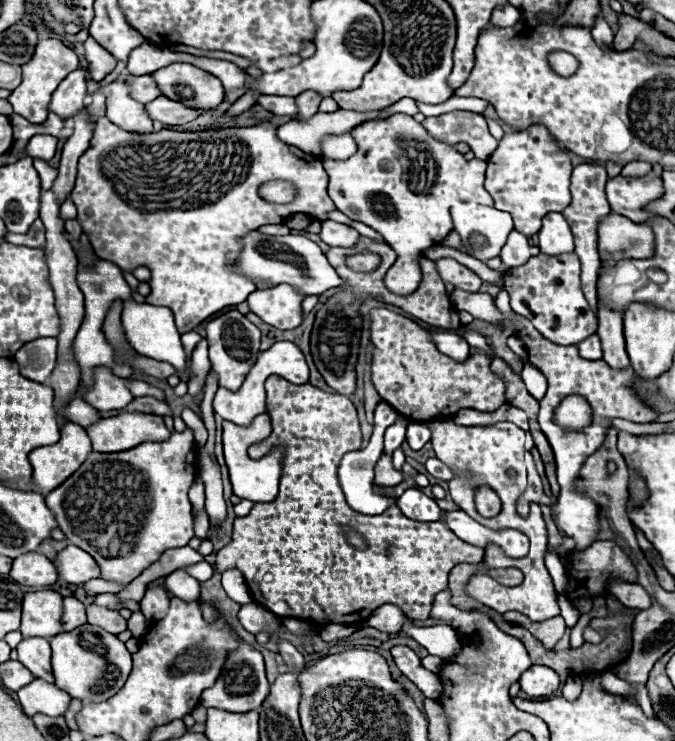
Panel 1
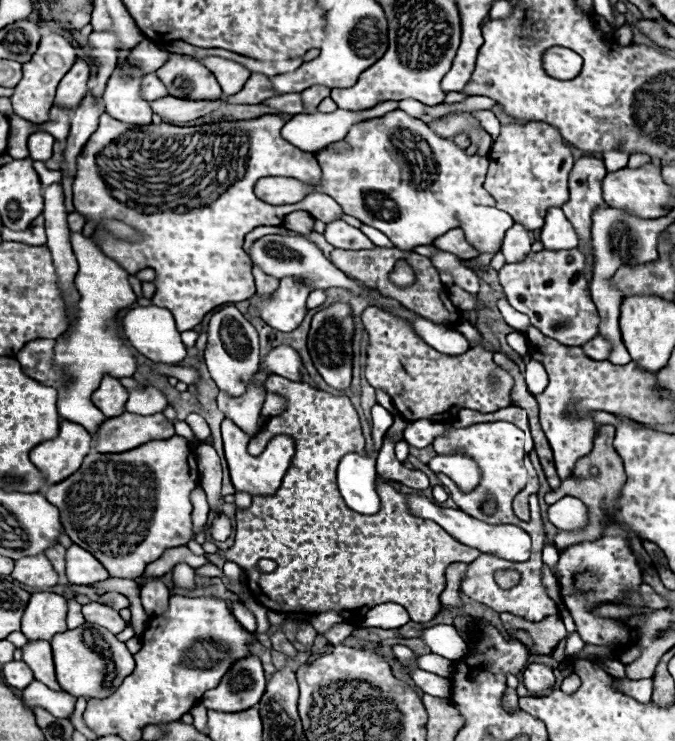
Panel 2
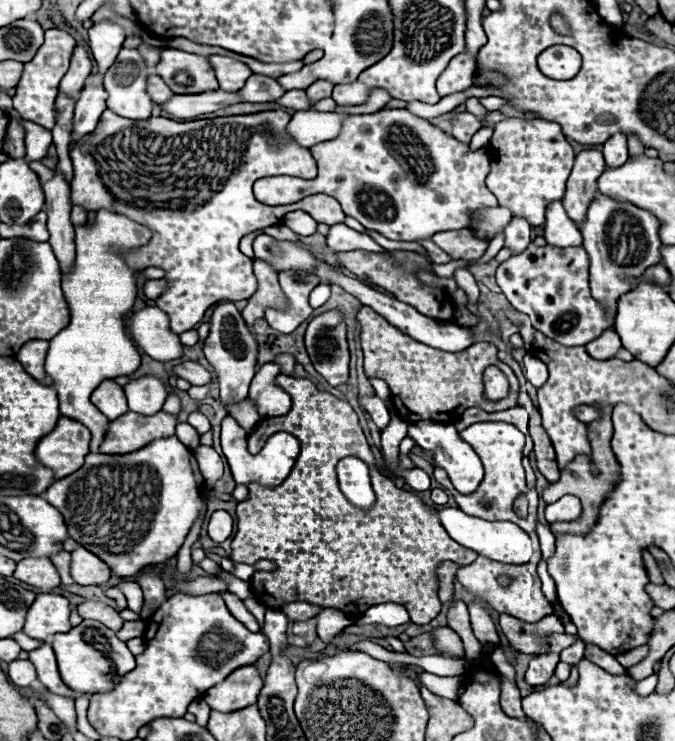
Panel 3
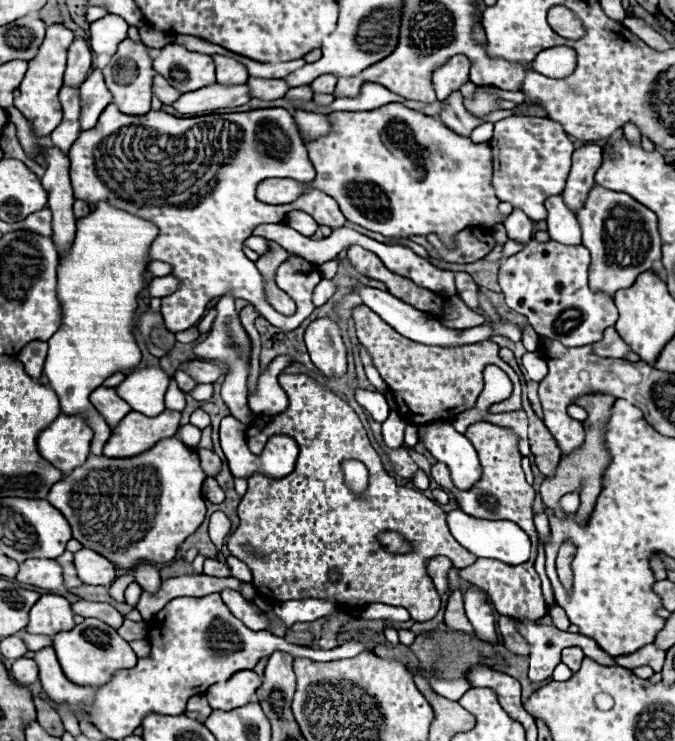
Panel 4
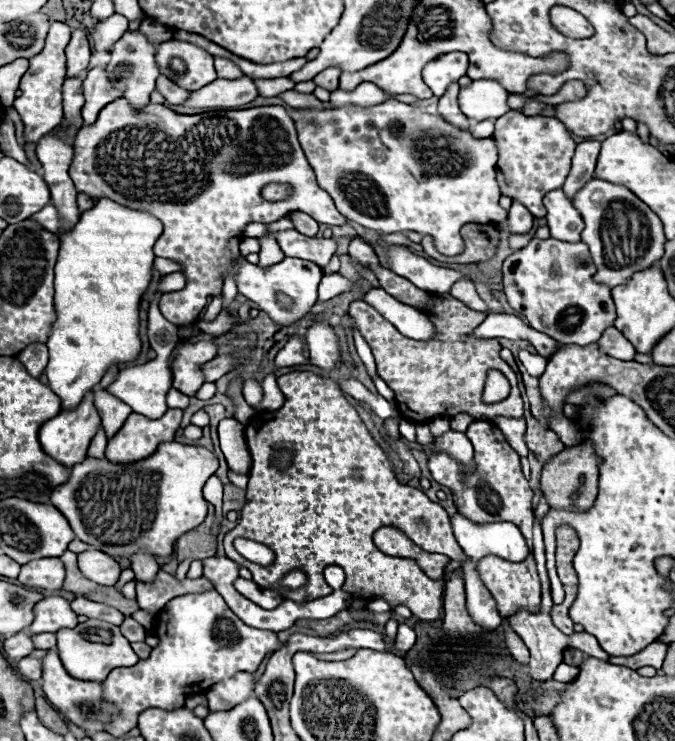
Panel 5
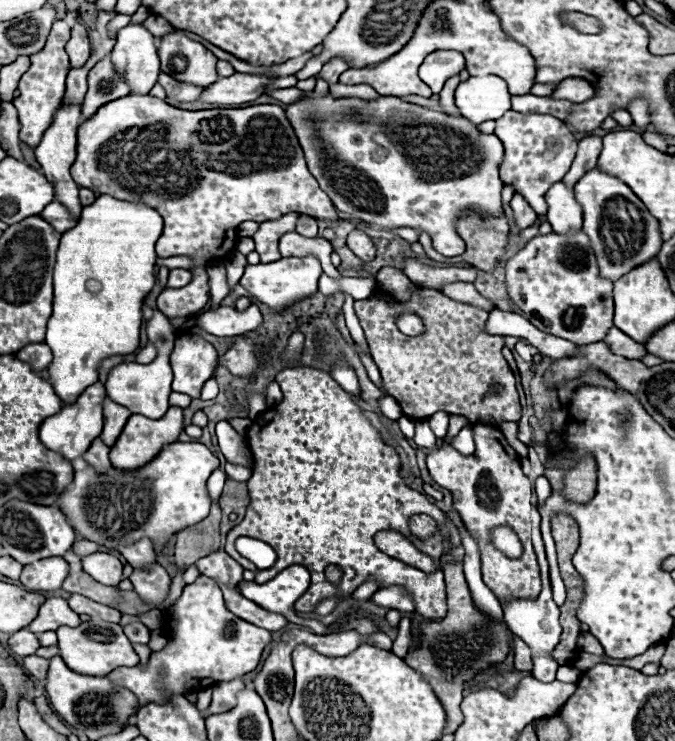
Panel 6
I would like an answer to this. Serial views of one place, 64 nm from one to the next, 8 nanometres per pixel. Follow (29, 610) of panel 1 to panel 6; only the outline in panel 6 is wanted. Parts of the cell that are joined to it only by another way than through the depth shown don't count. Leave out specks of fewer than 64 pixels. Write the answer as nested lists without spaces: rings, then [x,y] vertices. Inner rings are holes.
[[[48,598],[36,616],[32,624],[28,626],[30,632],[40,634],[48,630],[56,630],[60,626],[72,626],[76,628],[80,624],[80,616],[68,608],[68,602],[64,598]]]

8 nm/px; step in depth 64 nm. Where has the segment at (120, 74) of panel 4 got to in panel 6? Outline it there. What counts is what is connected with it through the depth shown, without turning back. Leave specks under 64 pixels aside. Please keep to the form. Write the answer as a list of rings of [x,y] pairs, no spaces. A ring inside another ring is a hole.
[[[128,24],[118,30],[118,42],[112,50],[116,72],[126,78],[132,94],[148,94],[158,80],[160,60],[156,54],[156,38],[144,24]]]

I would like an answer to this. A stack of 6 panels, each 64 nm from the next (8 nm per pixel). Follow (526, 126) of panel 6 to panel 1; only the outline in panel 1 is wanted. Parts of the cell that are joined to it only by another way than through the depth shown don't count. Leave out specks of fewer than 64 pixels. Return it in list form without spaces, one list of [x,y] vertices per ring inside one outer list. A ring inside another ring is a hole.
[[[534,124],[532,128],[520,132],[504,132],[502,140],[498,140],[498,148],[488,158],[484,186],[492,194],[496,202],[494,206],[512,214],[516,230],[526,236],[534,236],[548,212],[562,212],[570,204],[568,184],[572,168],[570,152],[560,148],[542,124]]]

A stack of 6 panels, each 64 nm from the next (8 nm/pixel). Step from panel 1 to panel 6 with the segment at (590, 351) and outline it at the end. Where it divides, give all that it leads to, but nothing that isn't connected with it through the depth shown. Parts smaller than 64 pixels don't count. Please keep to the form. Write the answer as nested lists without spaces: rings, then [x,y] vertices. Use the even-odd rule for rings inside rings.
[[[612,328],[606,334],[604,342],[610,346],[610,350],[614,354],[620,354],[620,356],[626,356],[626,358],[638,358],[640,360],[640,358],[644,358],[648,354],[642,344],[636,344],[630,336],[626,336],[624,332],[620,332],[618,328]]]

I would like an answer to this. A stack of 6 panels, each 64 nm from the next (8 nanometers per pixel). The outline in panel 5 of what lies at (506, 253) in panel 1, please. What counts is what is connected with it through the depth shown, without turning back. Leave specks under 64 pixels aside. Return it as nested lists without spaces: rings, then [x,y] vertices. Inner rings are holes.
[[[514,200],[510,206],[510,212],[508,212],[510,232],[512,234],[524,234],[524,232],[532,230],[532,224],[534,224],[534,216],[522,204],[516,204],[516,200]]]

